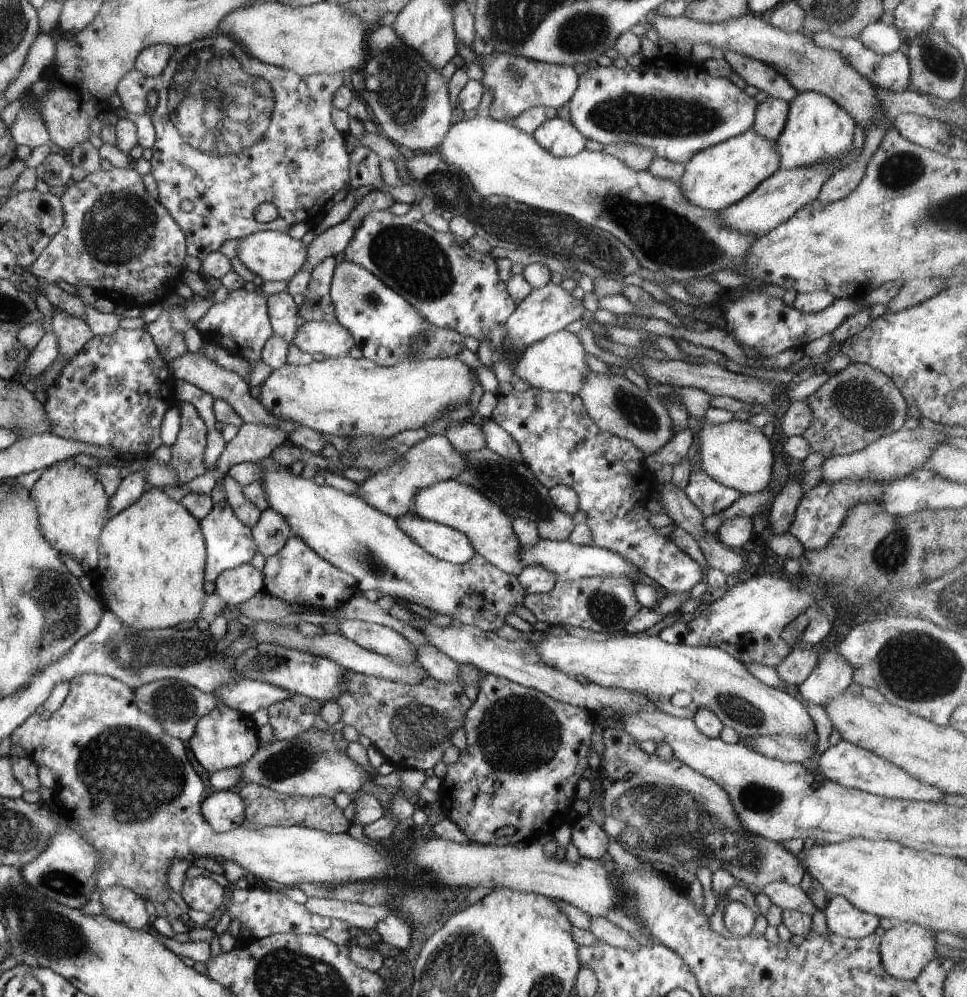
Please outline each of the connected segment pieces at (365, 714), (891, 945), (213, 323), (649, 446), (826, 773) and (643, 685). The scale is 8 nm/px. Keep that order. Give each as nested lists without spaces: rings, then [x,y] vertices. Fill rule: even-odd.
[[[354,672],[346,678],[347,690],[330,700],[344,710],[340,721],[370,738],[397,769],[433,768],[452,746],[452,733],[463,726],[466,711],[472,706],[462,684],[447,685],[432,677],[415,685]]]
[[[898,922],[881,936],[879,953],[884,970],[897,979],[914,981],[937,955],[933,930]]]
[[[244,288],[229,292],[224,302],[214,303],[198,321],[196,328],[207,342],[218,342],[222,348],[248,362],[262,361],[263,346],[274,333],[268,316],[267,297],[262,292],[250,292]]]
[[[589,370],[585,374],[578,396],[591,419],[600,430],[629,440],[645,456],[656,454],[673,438],[673,421],[657,396],[647,394],[624,376],[599,375]]]
[[[845,740],[839,741],[836,745],[830,745],[821,755],[821,760],[817,766],[824,778],[832,782],[849,789],[858,789],[881,797],[940,803],[945,794],[937,786],[920,782],[886,759]]]
[[[564,632],[558,636],[550,635],[550,638],[542,640],[534,645],[540,658],[552,668],[561,670],[564,674],[582,676],[590,683],[596,683],[603,687],[622,687],[626,690],[643,694],[651,703],[654,703],[660,711],[679,719],[693,719],[698,709],[711,710],[724,726],[730,726],[742,740],[745,737],[758,735],[793,735],[800,737],[814,745],[818,742],[816,725],[801,701],[771,686],[762,684],[758,678],[753,677],[744,667],[742,662],[731,657],[730,653],[716,647],[691,647],[682,643],[672,644],[663,641],[658,635],[614,636],[602,641],[581,639]],[[676,692],[686,692],[690,696],[690,704],[678,707],[672,704],[670,698]]]

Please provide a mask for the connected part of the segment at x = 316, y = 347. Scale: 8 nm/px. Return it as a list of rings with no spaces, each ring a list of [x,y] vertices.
[[[306,321],[296,329],[290,344],[311,355],[321,352],[326,357],[342,357],[355,346],[355,340],[338,321]]]

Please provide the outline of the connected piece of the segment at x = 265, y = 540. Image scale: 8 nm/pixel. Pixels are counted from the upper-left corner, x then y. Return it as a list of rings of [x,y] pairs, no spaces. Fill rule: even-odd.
[[[269,506],[261,512],[258,524],[252,528],[252,534],[257,552],[267,559],[286,544],[292,532],[286,518]]]

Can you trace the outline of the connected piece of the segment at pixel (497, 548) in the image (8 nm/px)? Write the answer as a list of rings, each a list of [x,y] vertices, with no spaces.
[[[450,479],[420,489],[414,495],[411,512],[465,534],[475,552],[500,570],[515,577],[524,570],[519,554],[521,544],[514,534],[511,516],[473,486],[458,479]]]

